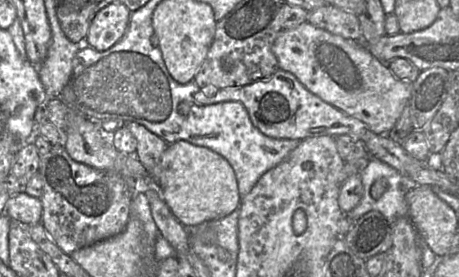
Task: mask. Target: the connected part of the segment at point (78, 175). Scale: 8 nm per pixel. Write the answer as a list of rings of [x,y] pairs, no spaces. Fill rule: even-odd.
[[[53,145],[51,150],[40,156],[38,171],[44,181],[42,224],[57,246],[70,255],[75,250],[120,234],[131,217],[131,201],[135,193],[127,186],[123,176],[113,171],[101,171],[86,164],[76,162],[63,145]]]

